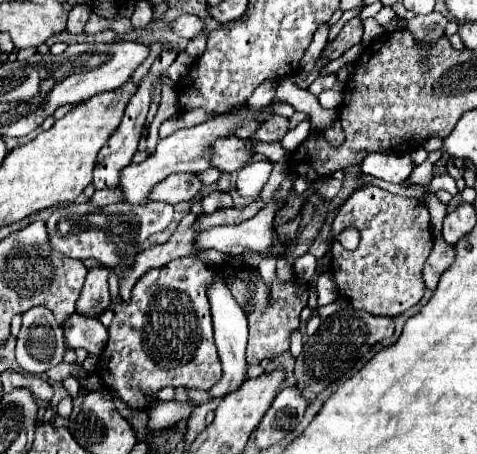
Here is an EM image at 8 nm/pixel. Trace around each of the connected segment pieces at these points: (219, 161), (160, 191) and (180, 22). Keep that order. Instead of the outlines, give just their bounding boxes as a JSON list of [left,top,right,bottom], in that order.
[[212,136,258,172],[150,172,202,204],[170,14,208,38]]

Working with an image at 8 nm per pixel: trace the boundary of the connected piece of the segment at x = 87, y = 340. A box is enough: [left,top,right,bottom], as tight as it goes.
[64,312,108,356]

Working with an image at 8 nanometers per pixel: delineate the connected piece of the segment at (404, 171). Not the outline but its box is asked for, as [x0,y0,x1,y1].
[358,154,414,184]

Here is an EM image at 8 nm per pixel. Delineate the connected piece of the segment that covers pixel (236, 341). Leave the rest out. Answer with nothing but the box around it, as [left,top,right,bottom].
[208,278,248,398]

